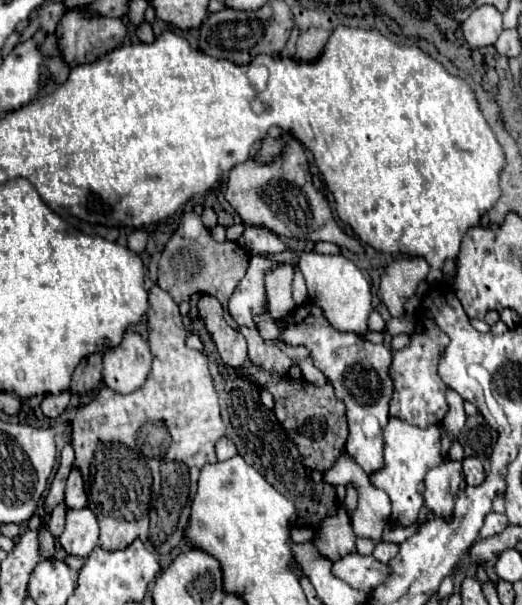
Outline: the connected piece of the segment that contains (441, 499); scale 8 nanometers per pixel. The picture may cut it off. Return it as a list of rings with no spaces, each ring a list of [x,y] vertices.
[[[445,461],[439,467],[431,469],[425,477],[425,507],[433,513],[433,517],[451,519],[455,493],[461,483],[461,463],[459,461]]]

